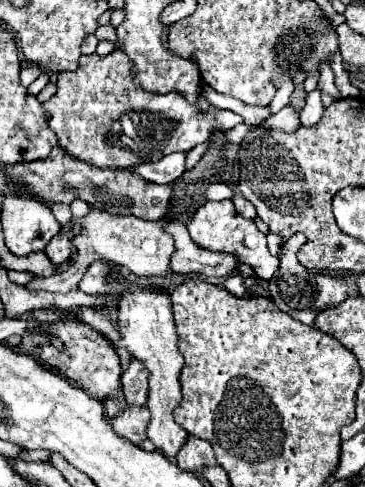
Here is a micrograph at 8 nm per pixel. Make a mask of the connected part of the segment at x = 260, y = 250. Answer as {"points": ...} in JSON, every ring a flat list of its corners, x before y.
{"points":[[231,200,203,204,199,210,195,210,187,218,187,228,189,228,189,234,195,244,199,244,201,248,207,248,207,250,227,252,227,254,237,256,243,264,251,266,253,272,263,280,271,280,275,276,275,272,279,270,279,258,269,254,265,234,257,230,253,220,245,220,241,214,237,214]]}

